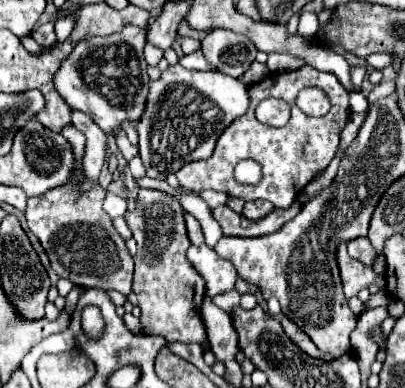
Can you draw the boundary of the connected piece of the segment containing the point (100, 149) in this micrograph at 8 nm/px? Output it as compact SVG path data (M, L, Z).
M72 110L72 124L86 136L86 150L82 158L82 166L86 172L82 194L86 194L96 186L102 162L106 160L106 134L88 114L82 114L80 110Z

